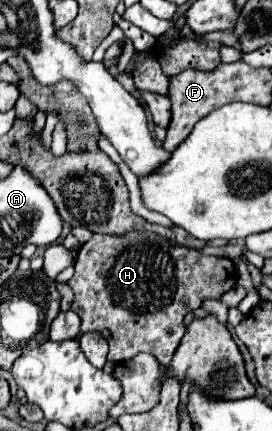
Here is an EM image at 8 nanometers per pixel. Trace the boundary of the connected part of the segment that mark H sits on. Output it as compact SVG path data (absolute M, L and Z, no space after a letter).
M127 232L121 236L93 234L91 240L79 248L75 274L67 284L75 292L71 310L81 318L81 330L95 330L109 342L107 360L125 362L139 352L149 352L161 366L167 366L187 330L183 324L185 314L197 310L205 298L221 298L221 294L235 286L235 280L235 266L227 258L203 256L157 234Z

